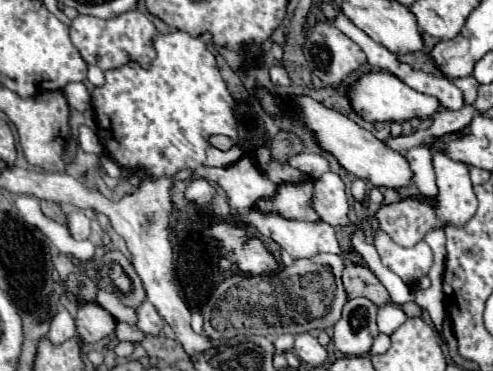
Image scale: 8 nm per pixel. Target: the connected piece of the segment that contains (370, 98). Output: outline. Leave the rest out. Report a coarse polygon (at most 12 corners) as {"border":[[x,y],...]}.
{"border":[[366,73],[354,111],[384,123],[426,119],[442,105],[390,73]]}

